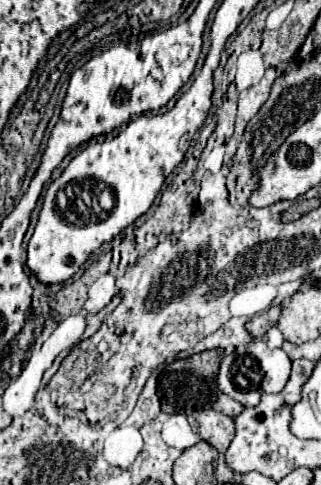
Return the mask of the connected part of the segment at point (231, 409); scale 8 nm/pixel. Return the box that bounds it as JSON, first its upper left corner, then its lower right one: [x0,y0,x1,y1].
[214,395,244,417]

